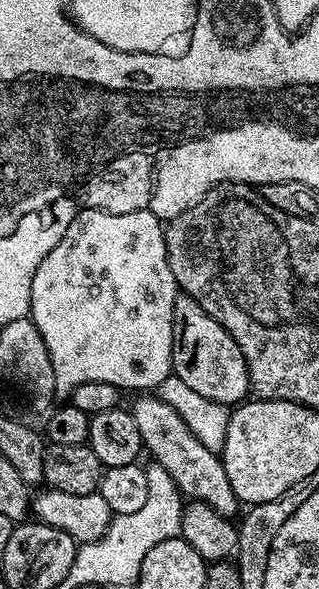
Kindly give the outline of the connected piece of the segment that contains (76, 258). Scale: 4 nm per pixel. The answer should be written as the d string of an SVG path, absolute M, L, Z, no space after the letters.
M81 211L67 225L67 233L43 257L39 269L35 269L35 277L31 281L31 301L29 302L29 315L33 324L39 329L51 357L51 365L55 373L56 394L65 397L72 396L79 385L87 385L87 381L107 381L107 385L115 385L126 392L145 393L150 389L160 388L161 383L173 370L173 302L179 293L175 277L171 273L171 265L167 257L165 244L165 229L162 220L149 211L136 211L135 213L107 213L106 211Z

